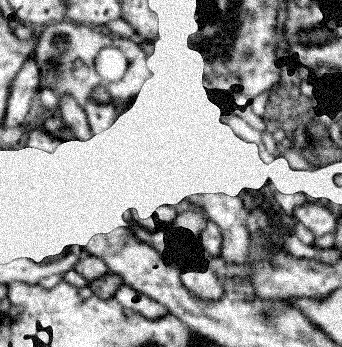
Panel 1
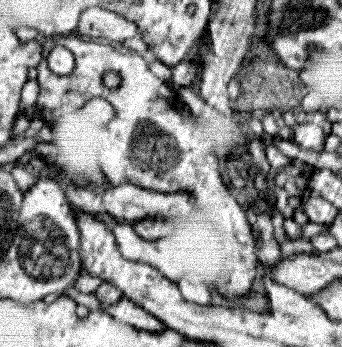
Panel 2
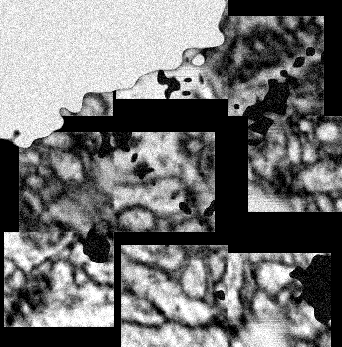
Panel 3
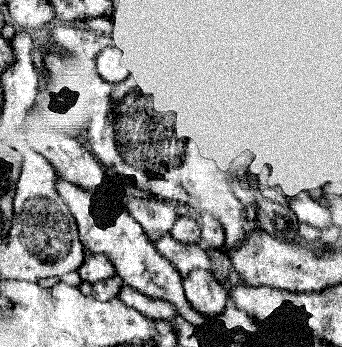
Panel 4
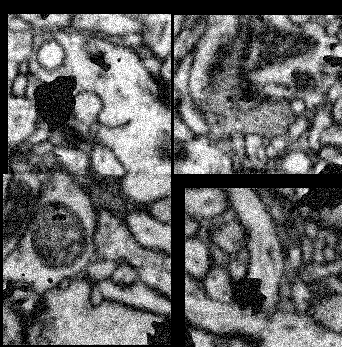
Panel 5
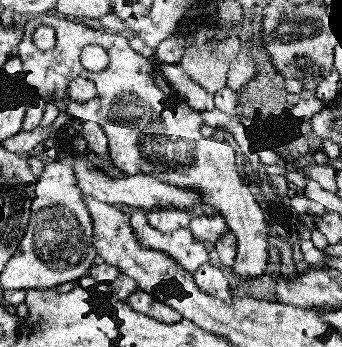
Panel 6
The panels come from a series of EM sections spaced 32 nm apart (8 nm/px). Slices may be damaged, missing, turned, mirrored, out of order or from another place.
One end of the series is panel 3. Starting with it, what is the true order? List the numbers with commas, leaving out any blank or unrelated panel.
3, 5, 2, 6, 1, 4

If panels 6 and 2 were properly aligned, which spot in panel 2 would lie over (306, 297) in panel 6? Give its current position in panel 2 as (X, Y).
(288, 274)

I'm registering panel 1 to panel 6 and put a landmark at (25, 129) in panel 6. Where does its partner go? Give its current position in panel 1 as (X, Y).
(9, 123)

